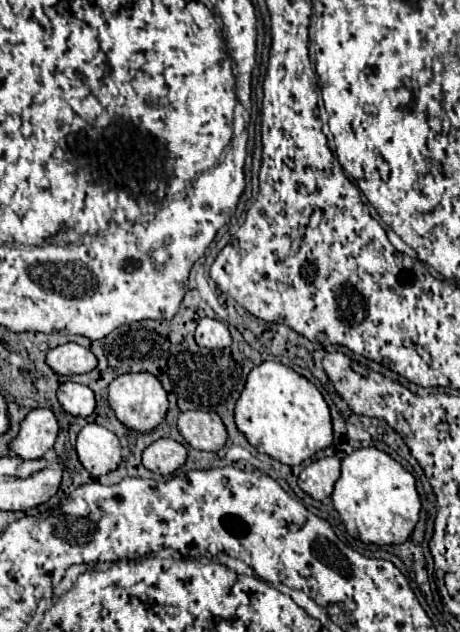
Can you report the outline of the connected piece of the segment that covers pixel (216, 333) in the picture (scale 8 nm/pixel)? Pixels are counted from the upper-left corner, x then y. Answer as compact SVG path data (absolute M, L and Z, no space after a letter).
M202 318L196 328L196 342L206 348L226 348L230 346L228 326L214 318Z

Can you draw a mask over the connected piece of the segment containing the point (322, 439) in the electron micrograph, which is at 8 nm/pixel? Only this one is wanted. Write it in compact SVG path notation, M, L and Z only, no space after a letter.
M264 362L256 366L246 380L244 392L236 402L234 420L246 440L282 464L296 466L316 452L332 446L332 416L322 392L304 376L282 362Z

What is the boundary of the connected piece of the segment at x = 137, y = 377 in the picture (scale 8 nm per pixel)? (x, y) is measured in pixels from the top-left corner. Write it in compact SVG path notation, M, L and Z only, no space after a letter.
M128 372L114 378L108 386L108 404L116 418L130 430L140 434L150 434L160 426L168 412L168 394L162 388L160 380L150 372Z

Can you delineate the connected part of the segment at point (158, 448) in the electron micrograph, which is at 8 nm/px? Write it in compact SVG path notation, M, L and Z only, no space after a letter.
M160 438L144 450L142 464L156 474L168 476L176 472L180 466L184 466L186 458L188 452L180 442L174 442L170 438Z

